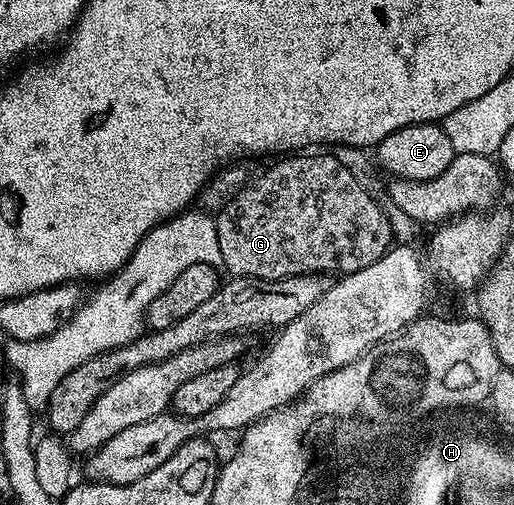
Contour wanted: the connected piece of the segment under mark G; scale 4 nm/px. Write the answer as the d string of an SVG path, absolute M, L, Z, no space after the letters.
M310 151L305 155L290 155L280 161L271 169L266 169L254 182L243 184L242 188L217 210L214 226L216 235L220 239L220 253L222 255L222 265L227 269L230 277L255 277L256 279L288 279L289 277L305 277L307 273L317 273L319 275L329 274L329 269L335 269L335 274L345 275L355 273L380 259L386 254L386 250L391 248L395 235L389 225L389 219L384 212L383 206L372 199L363 188L356 183L355 177L334 158L330 151Z

